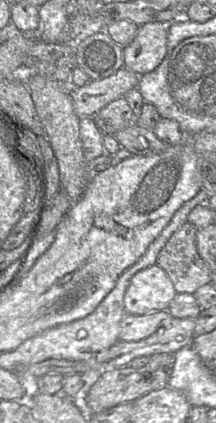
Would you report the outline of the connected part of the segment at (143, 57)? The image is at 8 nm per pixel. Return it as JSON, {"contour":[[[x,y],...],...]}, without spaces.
{"contour":[[[159,21],[139,26],[135,39],[123,47],[124,67],[139,76],[155,70],[167,52],[167,26]]]}

